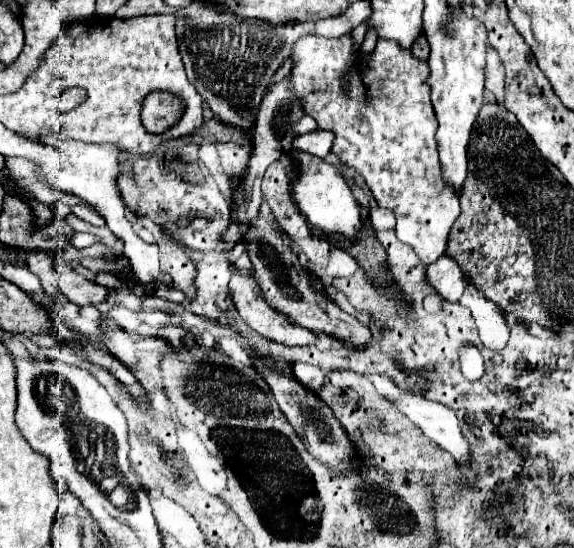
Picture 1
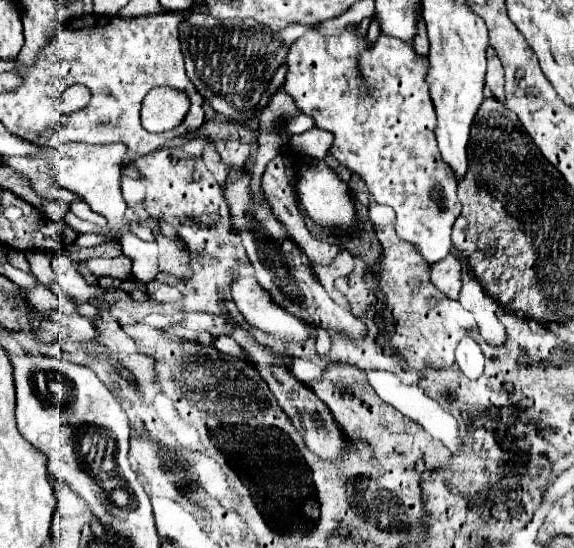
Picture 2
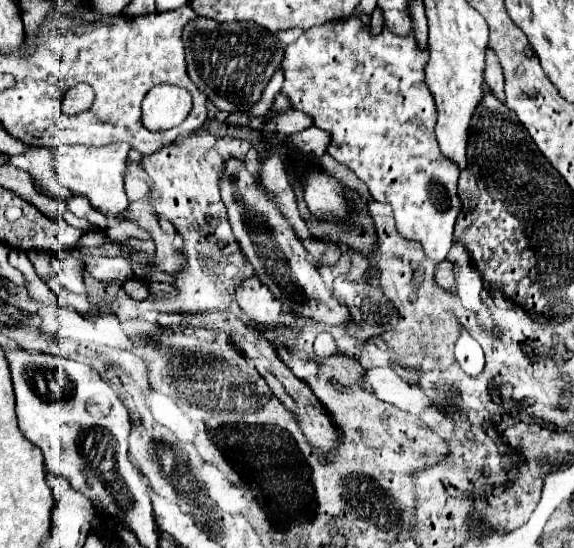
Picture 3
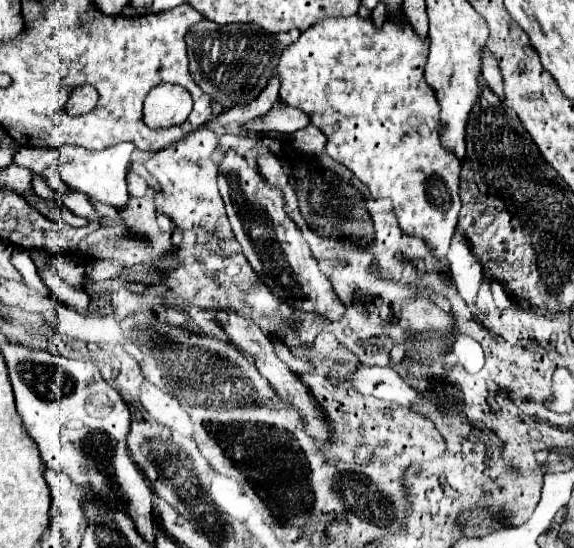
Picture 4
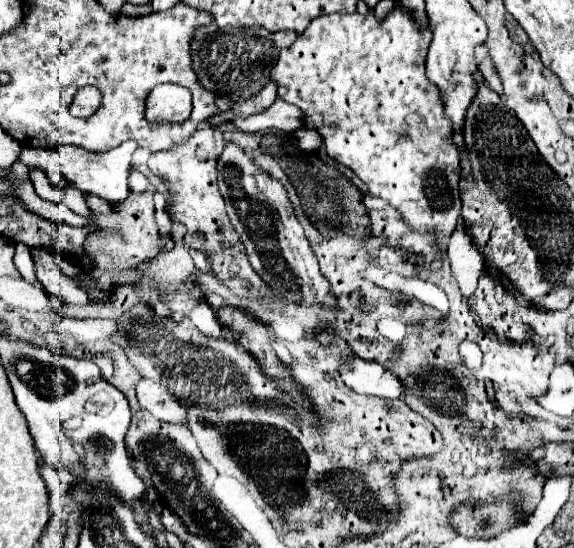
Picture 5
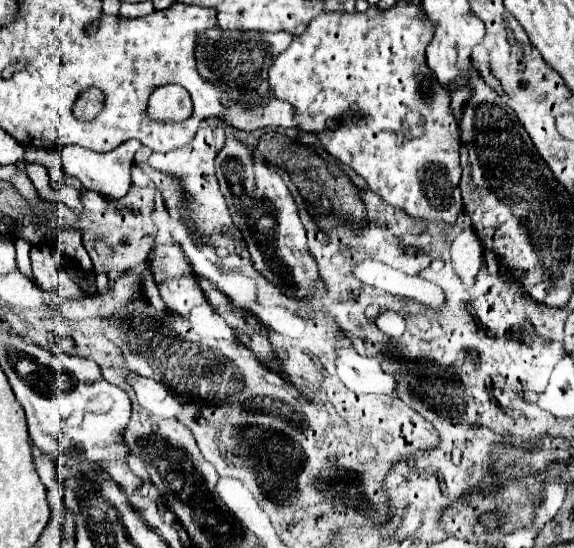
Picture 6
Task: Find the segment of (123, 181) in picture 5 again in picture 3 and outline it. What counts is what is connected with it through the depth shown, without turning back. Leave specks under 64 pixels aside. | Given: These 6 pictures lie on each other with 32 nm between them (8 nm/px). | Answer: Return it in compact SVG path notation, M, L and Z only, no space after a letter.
M124 142L94 148L94 146L82 146L82 144L68 144L52 150L56 172L60 178L60 184L72 190L76 196L88 198L94 210L108 216L110 226L116 226L128 208L128 200L124 194L124 172L126 172L126 158L128 158L130 146Z

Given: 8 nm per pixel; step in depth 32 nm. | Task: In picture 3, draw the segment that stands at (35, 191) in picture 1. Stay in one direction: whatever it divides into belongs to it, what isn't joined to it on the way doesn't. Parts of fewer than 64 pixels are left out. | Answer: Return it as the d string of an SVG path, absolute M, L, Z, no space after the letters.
M34 148L28 154L12 156L8 162L16 168L25 169L32 177L34 185L41 187L50 198L68 200L74 196L72 192L68 192L68 188L64 188L58 182L56 172L51 171L54 168L54 162L52 162L50 148Z

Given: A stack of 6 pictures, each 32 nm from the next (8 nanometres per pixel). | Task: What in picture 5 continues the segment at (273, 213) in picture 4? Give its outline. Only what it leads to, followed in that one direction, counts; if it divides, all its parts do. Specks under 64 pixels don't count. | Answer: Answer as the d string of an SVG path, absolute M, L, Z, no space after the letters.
M228 144L218 160L218 186L226 202L230 222L256 274L260 274L260 278L288 302L296 302L300 306L316 304L336 310L338 300L330 292L330 282L318 268L318 260L310 250L304 228L298 224L292 206L288 204L284 186L266 176L266 172L250 162L236 144Z

